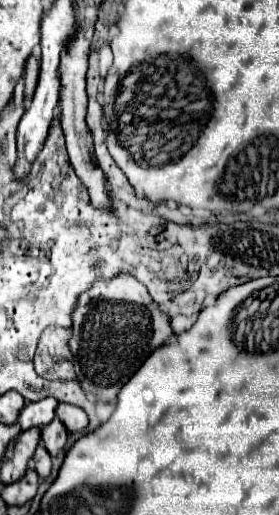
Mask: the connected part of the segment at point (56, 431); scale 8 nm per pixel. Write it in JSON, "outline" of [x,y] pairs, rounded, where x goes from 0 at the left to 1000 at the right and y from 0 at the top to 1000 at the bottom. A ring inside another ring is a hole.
{"outline":[[[194,810],[186,821],[172,821],[151,833],[151,856],[158,856],[158,864],[186,887],[201,887],[229,872],[237,852],[244,852],[244,837],[229,833],[229,821],[208,810]]]}

